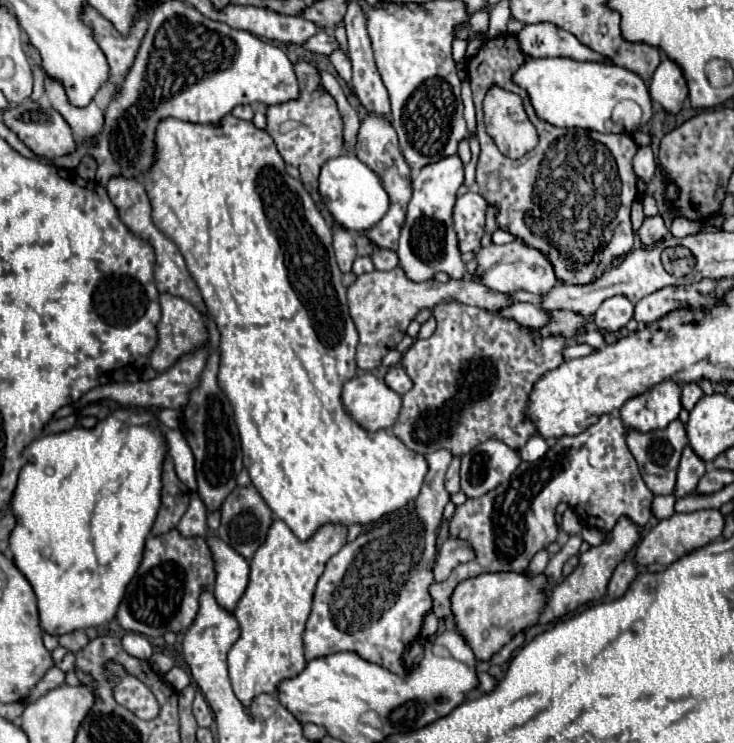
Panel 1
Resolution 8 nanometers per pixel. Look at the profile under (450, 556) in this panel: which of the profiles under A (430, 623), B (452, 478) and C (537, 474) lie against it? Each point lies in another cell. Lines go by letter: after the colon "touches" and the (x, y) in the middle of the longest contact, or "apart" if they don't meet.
A: apart
B: apart
C: touches (460, 563)

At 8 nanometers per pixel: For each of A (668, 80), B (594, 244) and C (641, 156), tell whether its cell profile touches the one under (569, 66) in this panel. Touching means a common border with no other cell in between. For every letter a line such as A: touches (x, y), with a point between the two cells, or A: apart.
A: touches (649, 94)
B: touches (546, 121)
C: apart

